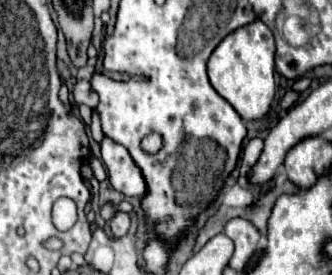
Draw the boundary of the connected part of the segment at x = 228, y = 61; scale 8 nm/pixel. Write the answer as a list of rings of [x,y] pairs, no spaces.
[[[255,20],[247,26],[237,28],[227,38],[223,38],[223,42],[213,50],[207,62],[207,74],[209,74],[211,86],[247,122],[263,118],[271,108],[271,102],[275,96],[273,56],[275,56],[273,34],[261,20]]]

